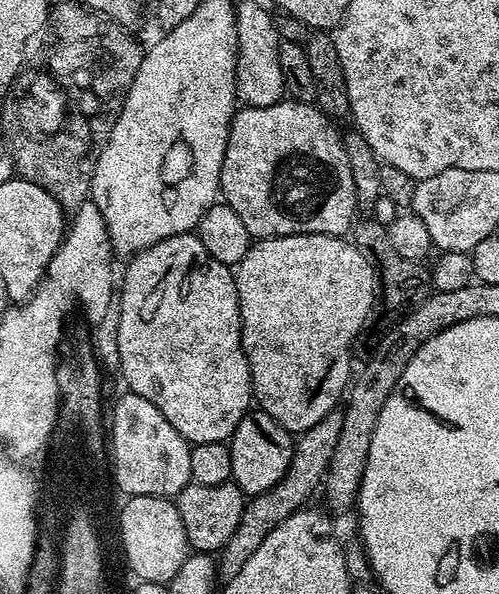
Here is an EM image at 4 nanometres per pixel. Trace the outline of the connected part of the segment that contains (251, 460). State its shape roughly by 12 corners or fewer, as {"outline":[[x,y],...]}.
{"outline":[[251,409],[228,440],[230,478],[253,497],[292,461],[295,436]]}

